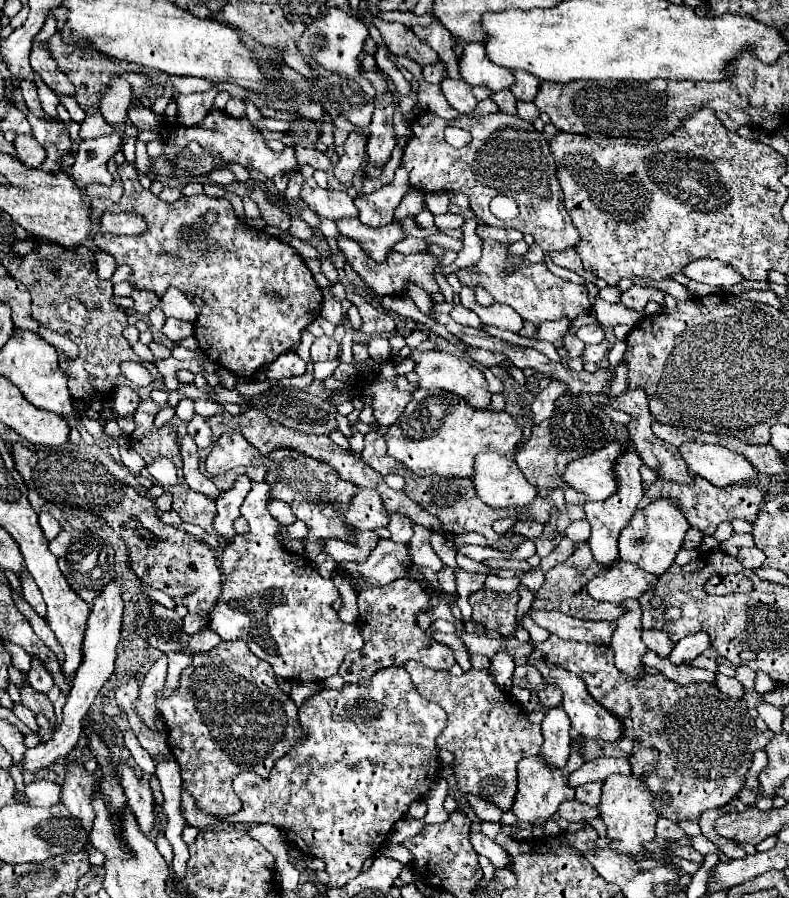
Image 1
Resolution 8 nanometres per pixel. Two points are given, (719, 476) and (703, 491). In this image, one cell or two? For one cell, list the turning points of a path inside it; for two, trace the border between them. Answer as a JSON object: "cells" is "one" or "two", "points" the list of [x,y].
{"cells":"two","points":[[694,475],[705,478],[705,480],[711,482],[713,486],[717,486],[717,488],[753,484]]}

